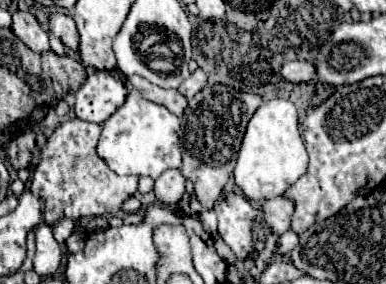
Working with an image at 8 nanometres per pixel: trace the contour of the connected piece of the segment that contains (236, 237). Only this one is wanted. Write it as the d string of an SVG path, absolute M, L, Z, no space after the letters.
M227 193L217 205L215 213L219 219L219 235L233 249L239 261L253 251L253 223L261 217L261 211L255 209L243 195Z

